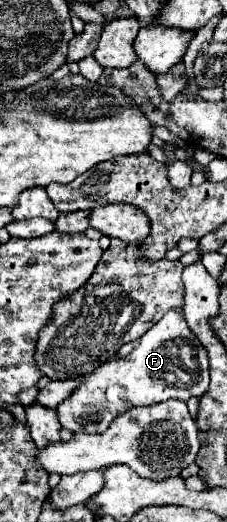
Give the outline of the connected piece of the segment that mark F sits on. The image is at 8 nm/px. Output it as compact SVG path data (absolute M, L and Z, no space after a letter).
M172 309L140 337L138 347L128 357L108 361L86 375L76 391L56 407L56 413L60 425L72 433L102 433L130 407L156 405L168 399L188 401L190 397L202 397L208 389L208 381L208 355L186 325L184 313Z

